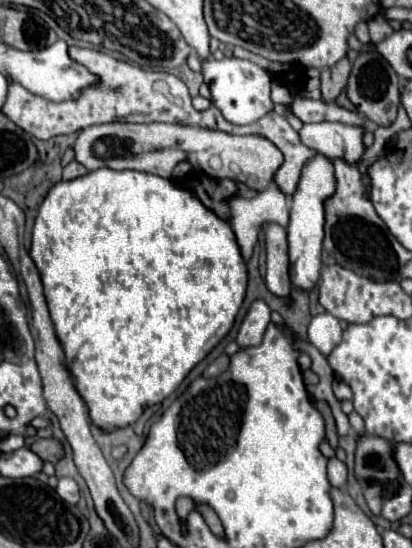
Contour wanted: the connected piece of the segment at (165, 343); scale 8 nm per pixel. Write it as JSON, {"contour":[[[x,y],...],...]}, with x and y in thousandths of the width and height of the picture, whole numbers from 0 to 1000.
{"contour":[[[240,307],[182,328],[138,332],[109,358],[104,372],[95,376],[95,391],[85,398],[80,416],[80,445],[75,445],[75,471],[100,500],[114,558],[138,602],[138,613],[153,628],[158,653],[167,657],[172,682],[187,697],[187,715],[211,737],[216,759],[226,774],[245,774],[245,781],[303,781],[328,774],[328,766],[352,752],[357,741],[396,734],[430,704],[449,693],[449,686],[556,609],[570,591],[570,577],[595,547],[600,533],[600,482],[585,467],[585,453],[575,445],[570,423],[561,409],[532,398],[517,383],[498,380],[488,365],[454,343],[439,343],[420,325],[391,325],[337,310],[269,310]]]}

